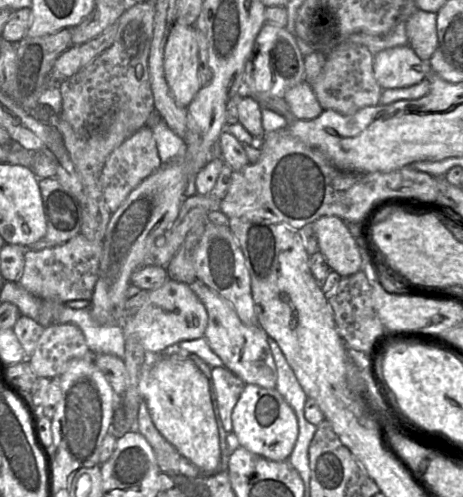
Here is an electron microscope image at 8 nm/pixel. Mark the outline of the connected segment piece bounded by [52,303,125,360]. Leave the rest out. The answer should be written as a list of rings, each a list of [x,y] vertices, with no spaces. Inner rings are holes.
[[[65,303],[57,311],[52,323],[76,325],[94,354],[112,354],[124,360],[125,338],[122,324],[98,323],[92,317],[89,307],[74,309]]]

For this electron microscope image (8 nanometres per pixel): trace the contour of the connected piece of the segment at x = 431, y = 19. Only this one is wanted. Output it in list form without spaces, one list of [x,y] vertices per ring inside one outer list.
[[[415,11],[405,22],[408,45],[418,57],[428,63],[438,48],[437,14]]]

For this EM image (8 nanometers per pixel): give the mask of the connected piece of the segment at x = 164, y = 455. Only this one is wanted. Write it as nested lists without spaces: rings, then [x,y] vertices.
[[[141,401],[137,417],[137,431],[141,433],[152,447],[160,471],[169,476],[184,475],[187,477],[209,476],[182,456],[154,426],[147,404]]]

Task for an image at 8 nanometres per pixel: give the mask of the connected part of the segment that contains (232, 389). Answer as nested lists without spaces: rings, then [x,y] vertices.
[[[224,366],[211,368],[211,373],[220,419],[226,432],[230,433],[232,412],[246,384]]]

